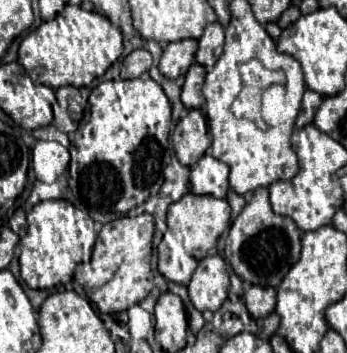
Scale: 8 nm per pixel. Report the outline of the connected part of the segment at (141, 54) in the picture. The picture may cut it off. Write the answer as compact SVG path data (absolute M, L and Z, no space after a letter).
M144 48L134 50L122 60L122 66L120 66L122 78L140 78L150 70L150 66L152 66L150 52Z

